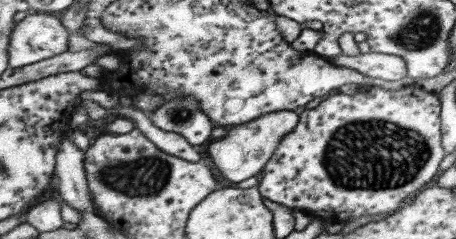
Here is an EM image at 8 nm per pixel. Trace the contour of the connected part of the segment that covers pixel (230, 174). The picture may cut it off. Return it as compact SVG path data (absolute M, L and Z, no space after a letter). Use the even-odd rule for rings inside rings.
M276 111L262 115L243 125L228 127L226 136L218 137L207 145L208 155L214 163L214 167L226 181L238 184L250 177L255 177L264 168L264 164L270 159L272 152L276 151L276 145L280 139L292 131L298 119L298 115L294 111Z

